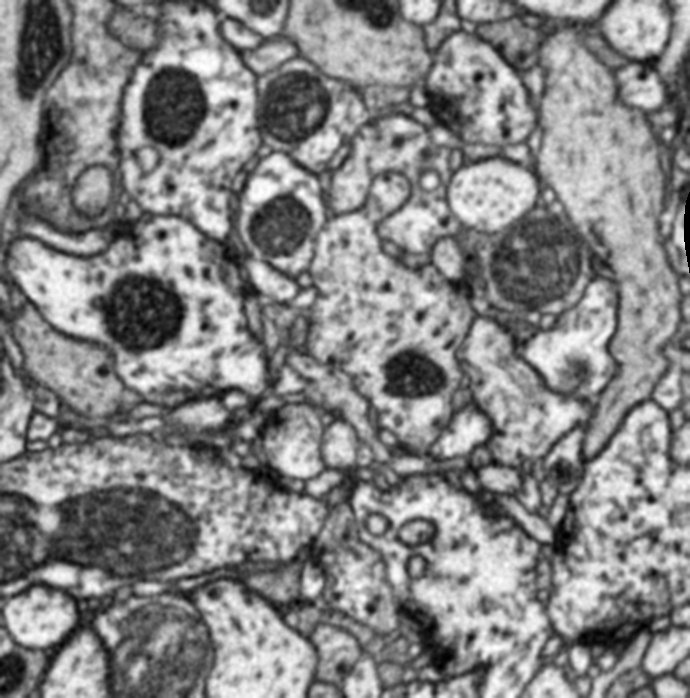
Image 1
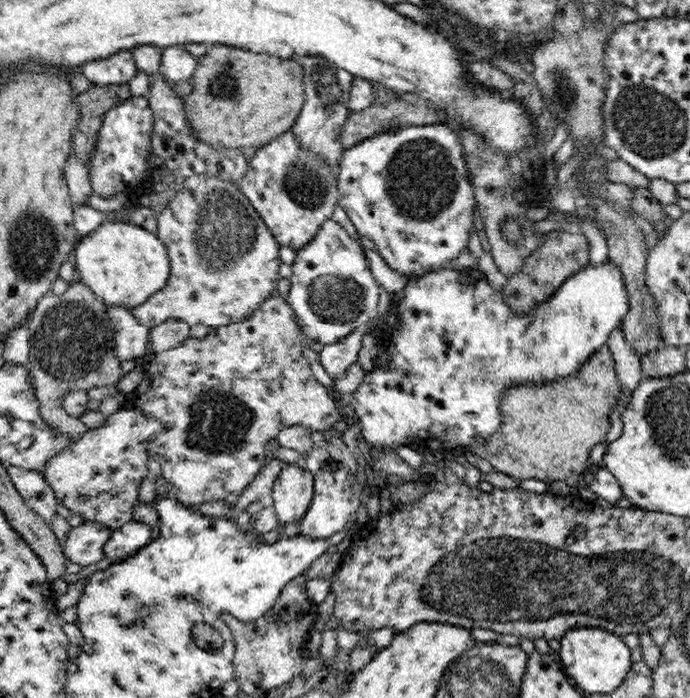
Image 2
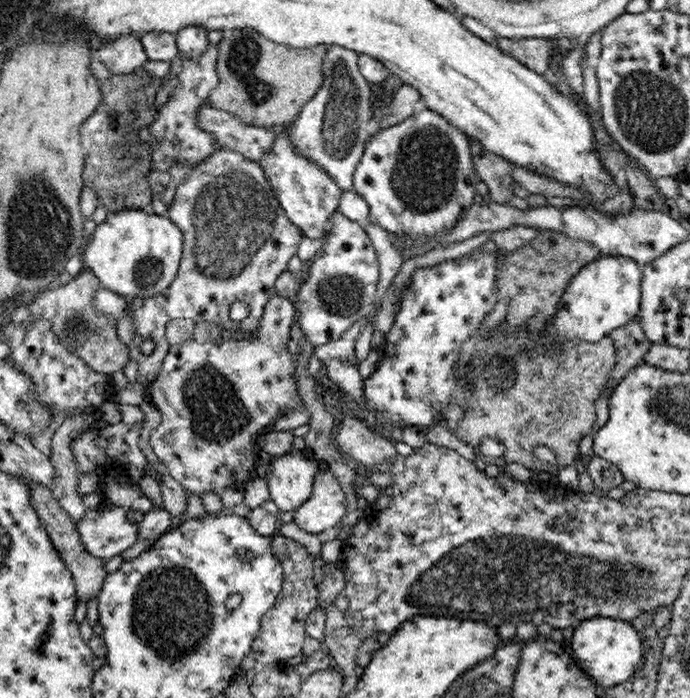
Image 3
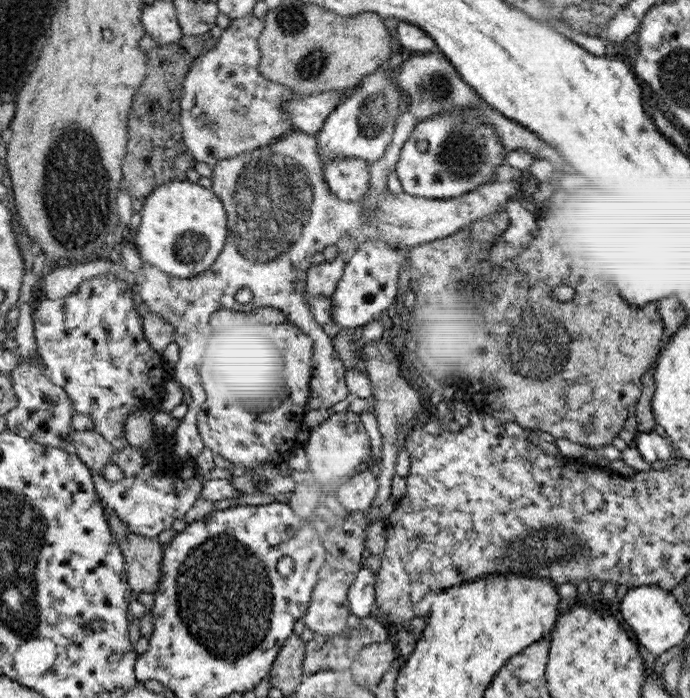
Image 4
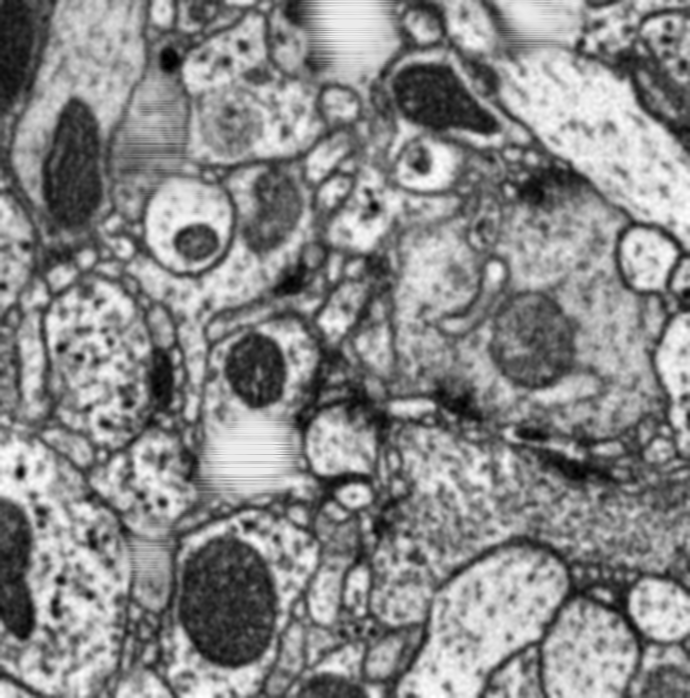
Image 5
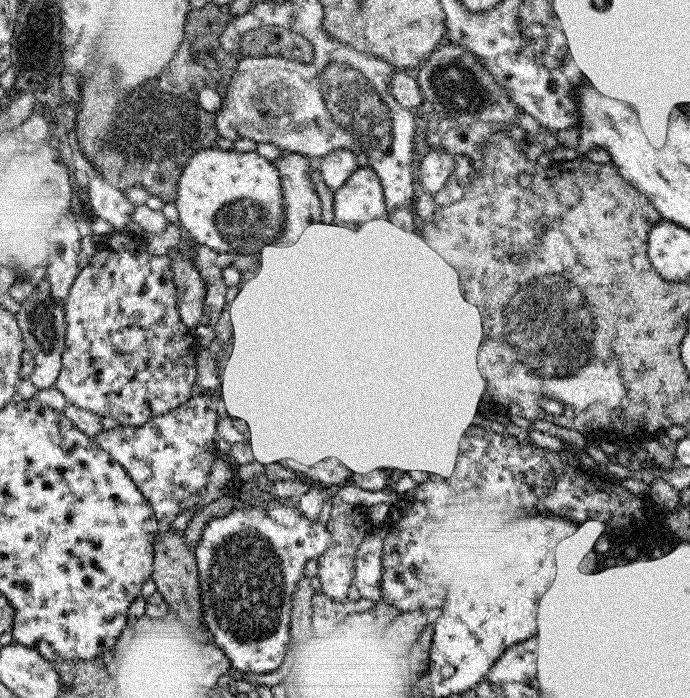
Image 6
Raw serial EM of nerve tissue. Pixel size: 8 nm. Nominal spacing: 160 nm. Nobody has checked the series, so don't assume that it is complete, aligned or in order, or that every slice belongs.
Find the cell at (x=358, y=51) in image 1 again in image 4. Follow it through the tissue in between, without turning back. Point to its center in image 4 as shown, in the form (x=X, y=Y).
(x=311, y=50)

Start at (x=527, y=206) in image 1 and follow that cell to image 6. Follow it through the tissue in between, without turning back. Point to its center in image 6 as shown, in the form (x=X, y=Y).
(x=231, y=201)

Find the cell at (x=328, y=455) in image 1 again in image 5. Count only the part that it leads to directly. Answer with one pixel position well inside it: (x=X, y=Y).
(x=332, y=451)

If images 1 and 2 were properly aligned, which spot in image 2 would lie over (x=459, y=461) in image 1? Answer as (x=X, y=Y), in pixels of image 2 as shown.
(x=159, y=530)

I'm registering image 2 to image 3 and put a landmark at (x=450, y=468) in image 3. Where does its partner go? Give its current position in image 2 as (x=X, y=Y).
(x=453, y=475)

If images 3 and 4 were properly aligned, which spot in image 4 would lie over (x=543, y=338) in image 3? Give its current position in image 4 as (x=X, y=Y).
(x=586, y=312)

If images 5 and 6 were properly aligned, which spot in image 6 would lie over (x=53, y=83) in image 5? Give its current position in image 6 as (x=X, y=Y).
(x=92, y=52)

